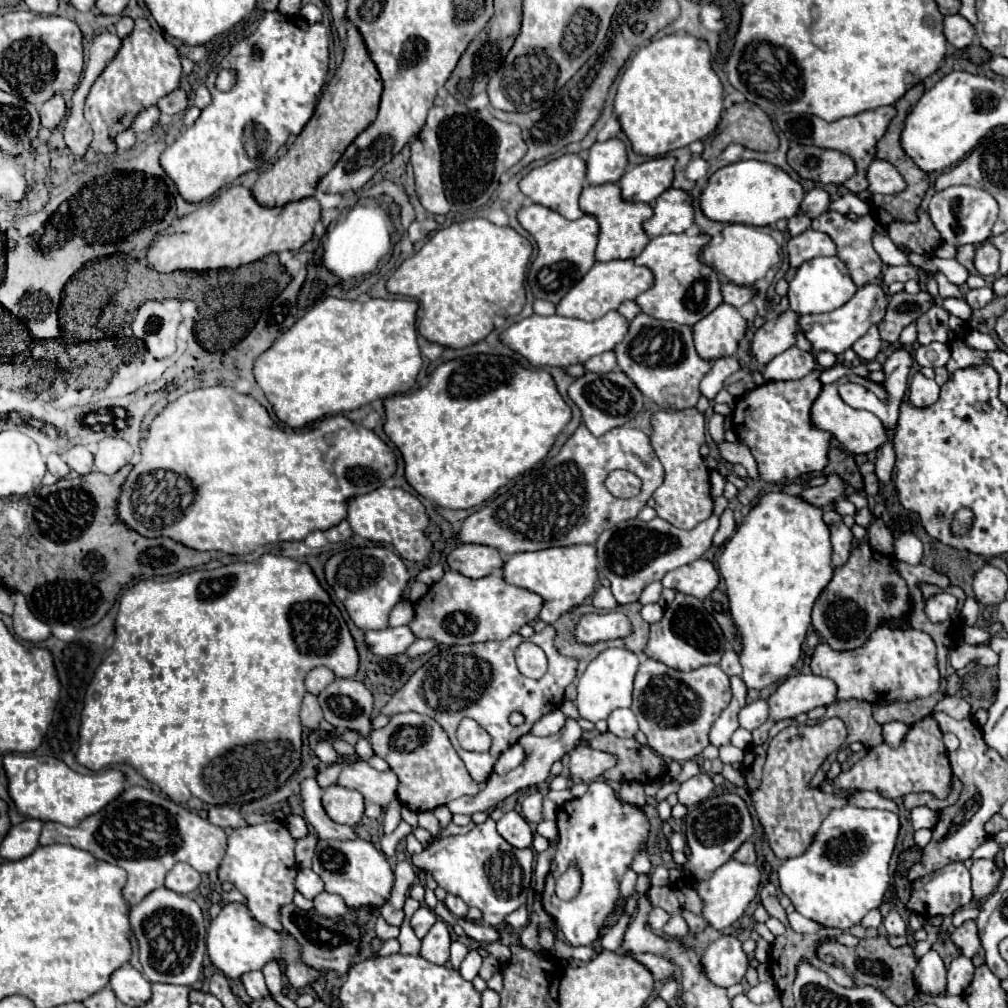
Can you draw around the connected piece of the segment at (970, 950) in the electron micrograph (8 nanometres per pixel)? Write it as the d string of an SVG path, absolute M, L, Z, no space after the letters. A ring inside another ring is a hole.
M966 921L960 927L956 927L950 939L962 951L962 955L974 963L974 967L980 967L984 963L984 949L980 945L974 921Z

